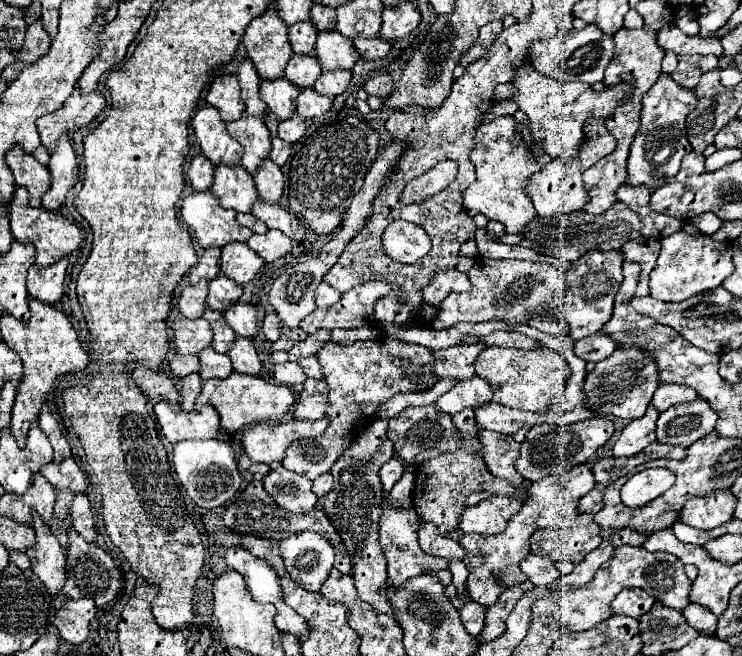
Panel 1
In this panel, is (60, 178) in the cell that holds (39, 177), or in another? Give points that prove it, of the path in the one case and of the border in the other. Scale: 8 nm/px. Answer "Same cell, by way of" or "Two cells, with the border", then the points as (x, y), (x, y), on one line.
Two cells, with the border (42, 206), (43, 195), (47, 192), (47, 189), (50, 185), (50, 173), (48, 166)

